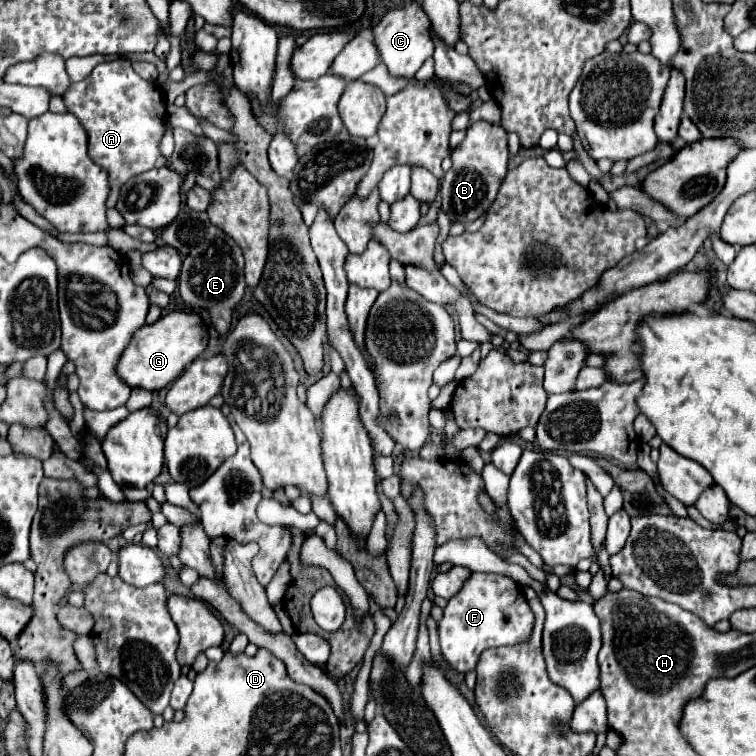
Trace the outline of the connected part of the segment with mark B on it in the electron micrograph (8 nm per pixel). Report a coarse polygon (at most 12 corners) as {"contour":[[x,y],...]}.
{"contour":[[478,121],[440,183],[452,223],[482,217],[508,173],[508,135]]}

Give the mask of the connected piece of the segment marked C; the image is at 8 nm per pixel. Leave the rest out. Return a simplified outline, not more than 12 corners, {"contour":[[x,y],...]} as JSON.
{"contour":[[418,1],[388,11],[372,29],[394,77],[414,77],[434,53]]}

